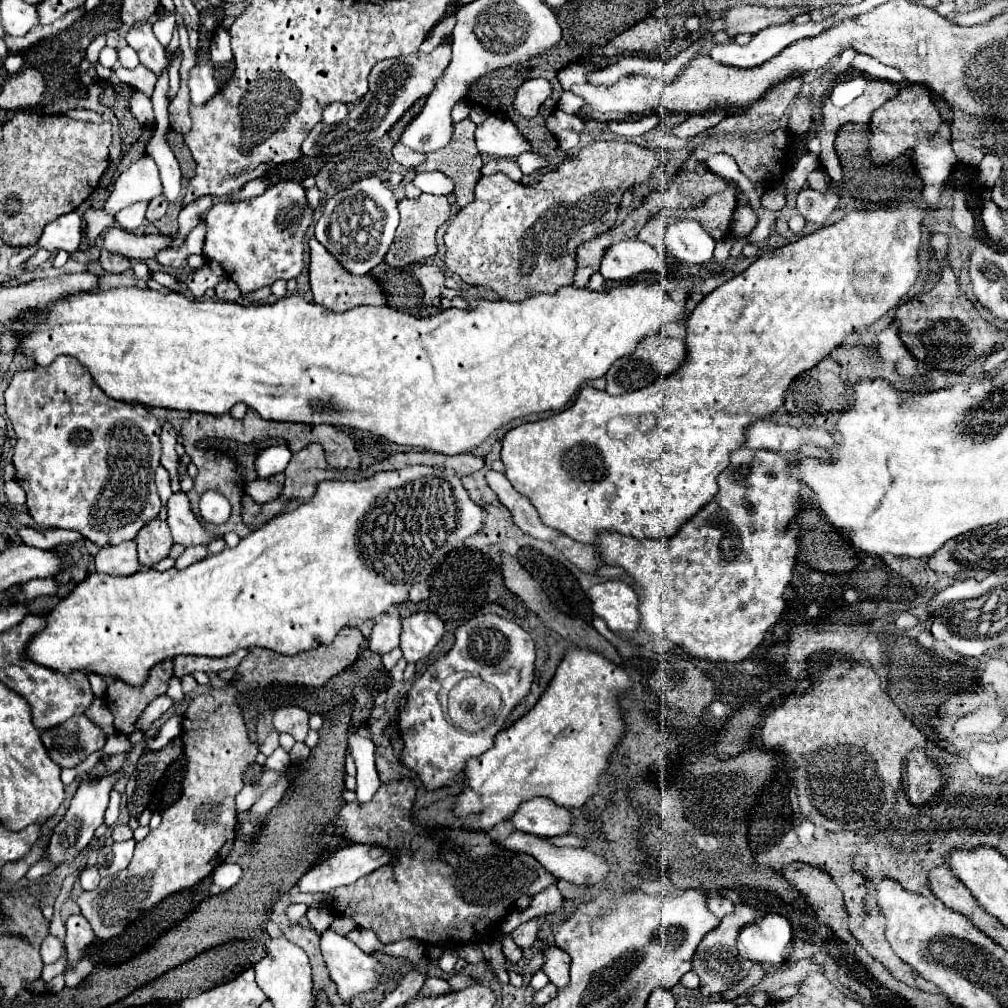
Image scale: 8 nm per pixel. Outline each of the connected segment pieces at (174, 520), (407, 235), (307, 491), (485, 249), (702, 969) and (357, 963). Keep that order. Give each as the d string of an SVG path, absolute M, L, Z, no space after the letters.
M185 492L173 494L167 502L169 526L174 542L183 546L207 546L215 540L215 534L207 532L197 516L191 512L189 498Z
M421 194L419 198L403 198L399 202L399 212L401 212L401 224L397 228L395 234L395 242L391 244L385 262L389 266L395 268L403 268L409 266L413 262L421 262L429 256L435 256L437 250L437 242L435 242L435 232L437 228L449 218L449 202L445 196L433 196L433 194Z
M311 444L303 448L299 454L293 454L285 470L285 476L287 478L285 478L283 498L309 500L315 494L319 482L343 478L343 472L331 468L325 462L323 448L319 444Z
M591 142L577 158L565 160L557 170L547 172L541 182L533 186L517 184L507 174L481 176L475 184L473 202L463 206L445 234L445 264L465 284L483 284L509 302L521 302L539 292L553 294L563 286L573 284L575 254L587 240L605 234L617 220L621 196L637 184L647 184L655 170L659 170L671 150L649 150L631 142Z
M739 904L733 914L723 918L721 924L701 940L701 944L695 952L695 958L693 958L693 972L699 974L699 978L701 978L701 988L699 990L701 990L703 996L721 994L721 992L729 990L731 986L735 986L737 982L741 982L749 974L753 962L739 956L735 940L737 940L741 928L745 928L747 924L753 924L755 918L757 918L757 912L751 906Z
M328 928L320 938L320 949L323 952L323 958L327 962L329 968L329 976L331 980L337 984L337 994L351 1004L351 1000L359 994L359 992L369 992L375 990L381 976L385 974L385 966L375 960L371 954L365 954L363 950L359 950L353 942L349 942L345 936L341 936Z

